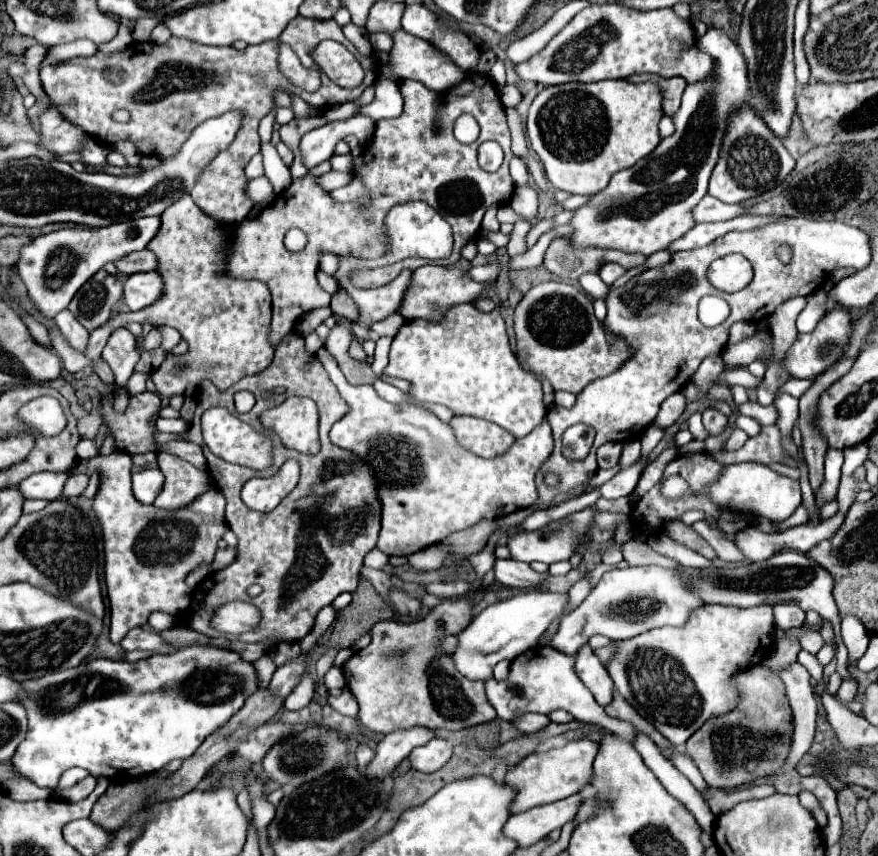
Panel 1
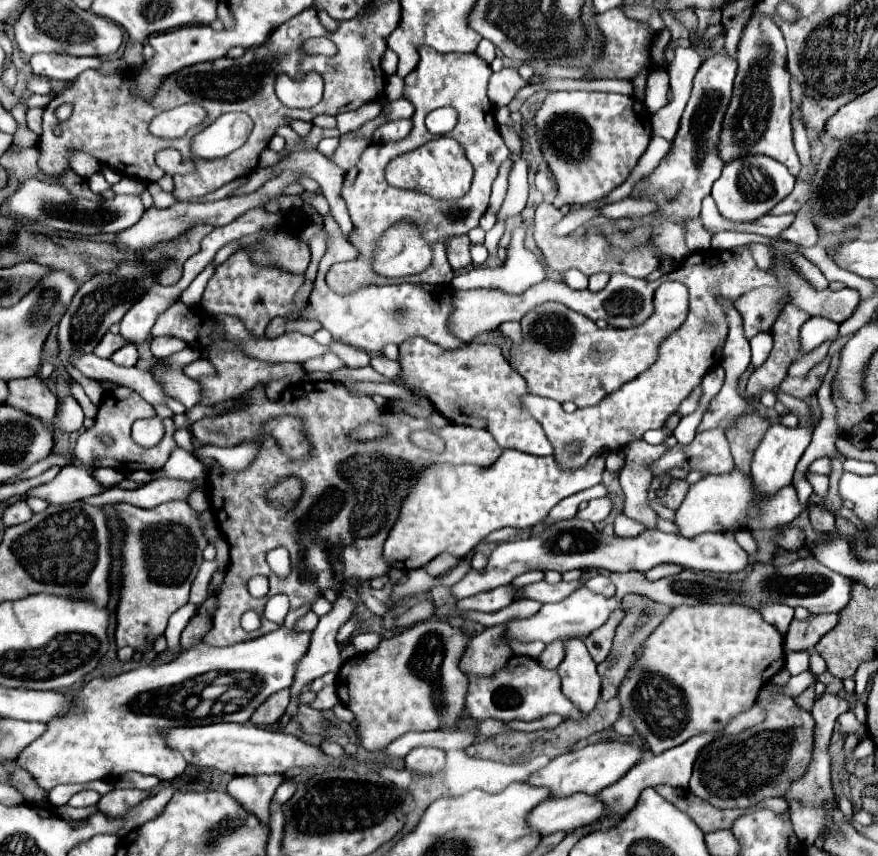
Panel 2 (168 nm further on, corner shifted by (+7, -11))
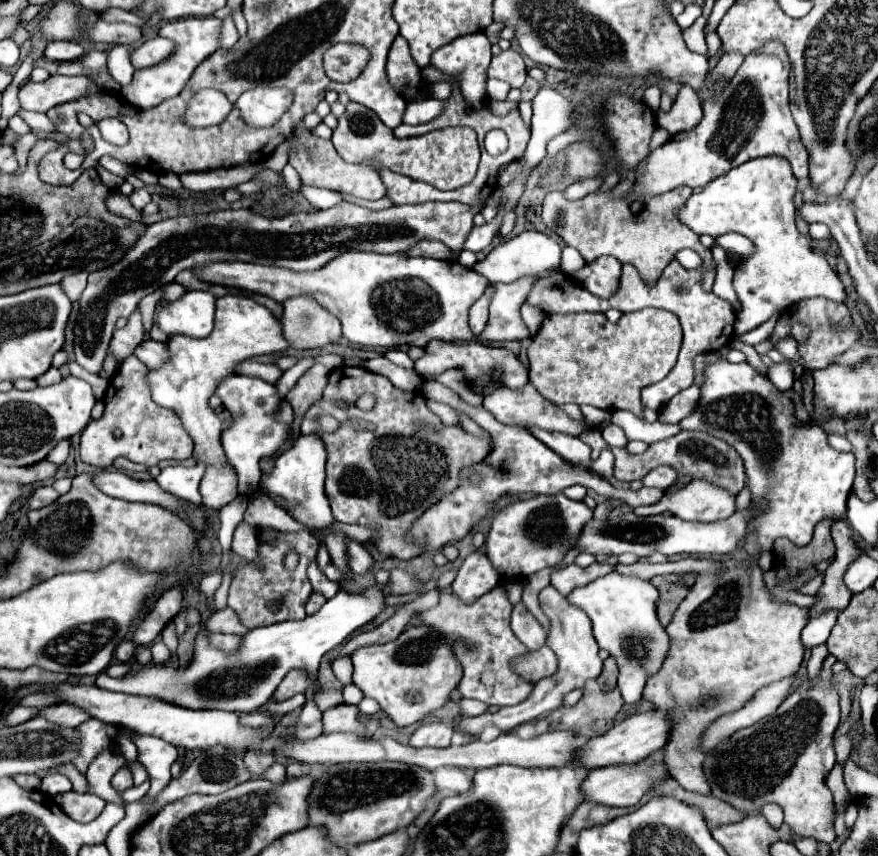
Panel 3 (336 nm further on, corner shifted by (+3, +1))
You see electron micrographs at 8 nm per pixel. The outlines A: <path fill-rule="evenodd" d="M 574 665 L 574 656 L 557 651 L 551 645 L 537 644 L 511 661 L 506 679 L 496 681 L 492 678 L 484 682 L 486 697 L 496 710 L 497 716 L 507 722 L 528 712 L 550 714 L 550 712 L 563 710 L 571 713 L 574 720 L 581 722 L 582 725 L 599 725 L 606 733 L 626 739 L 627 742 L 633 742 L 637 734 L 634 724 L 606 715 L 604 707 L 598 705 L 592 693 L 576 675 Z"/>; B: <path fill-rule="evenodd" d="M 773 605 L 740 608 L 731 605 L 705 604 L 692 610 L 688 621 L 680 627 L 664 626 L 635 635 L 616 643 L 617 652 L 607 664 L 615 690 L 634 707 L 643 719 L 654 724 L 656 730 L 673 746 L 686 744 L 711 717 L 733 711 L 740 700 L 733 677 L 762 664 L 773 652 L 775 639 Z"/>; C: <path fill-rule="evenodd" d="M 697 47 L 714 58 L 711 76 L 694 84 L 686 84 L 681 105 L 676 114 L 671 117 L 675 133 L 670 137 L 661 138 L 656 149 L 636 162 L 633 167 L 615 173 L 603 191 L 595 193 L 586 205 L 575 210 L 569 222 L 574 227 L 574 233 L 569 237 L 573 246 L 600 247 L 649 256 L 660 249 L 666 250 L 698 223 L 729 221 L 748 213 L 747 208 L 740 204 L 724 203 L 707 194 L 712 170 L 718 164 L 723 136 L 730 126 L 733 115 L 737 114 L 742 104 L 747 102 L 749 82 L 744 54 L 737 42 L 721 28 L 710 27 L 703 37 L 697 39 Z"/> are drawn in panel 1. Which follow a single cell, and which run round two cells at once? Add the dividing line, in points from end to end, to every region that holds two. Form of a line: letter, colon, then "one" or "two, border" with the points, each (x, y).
A: one
B: one
C: two, border (706, 193), (692, 210), (693, 220), (696, 223)

